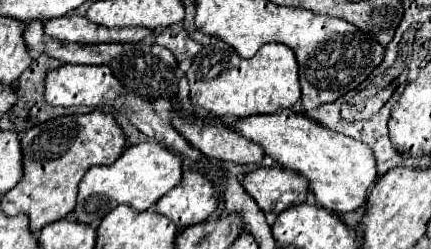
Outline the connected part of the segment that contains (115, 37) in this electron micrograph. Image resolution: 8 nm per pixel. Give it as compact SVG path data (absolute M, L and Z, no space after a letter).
M61 16L51 18L43 26L45 34L61 42L79 42L79 44L109 44L109 42L139 42L151 34L145 28L125 28L109 30L105 26L93 26L85 16Z

